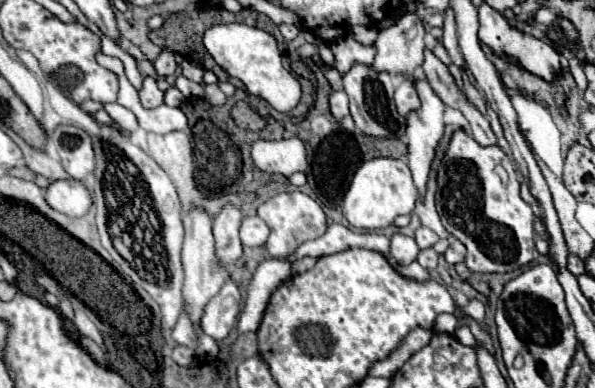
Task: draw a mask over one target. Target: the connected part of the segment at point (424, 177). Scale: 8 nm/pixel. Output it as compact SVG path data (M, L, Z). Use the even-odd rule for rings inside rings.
M416 80L416 90L418 90L422 106L420 106L420 110L416 110L408 116L408 130L406 130L404 140L406 140L406 146L408 146L408 164L410 164L410 170L412 170L412 176L414 176L414 184L420 192L420 198L424 198L430 168L432 168L432 162L434 162L434 156L436 156L436 148L438 148L438 142L444 136L444 108L446 106L434 94L434 90L430 88L430 84L426 80Z

